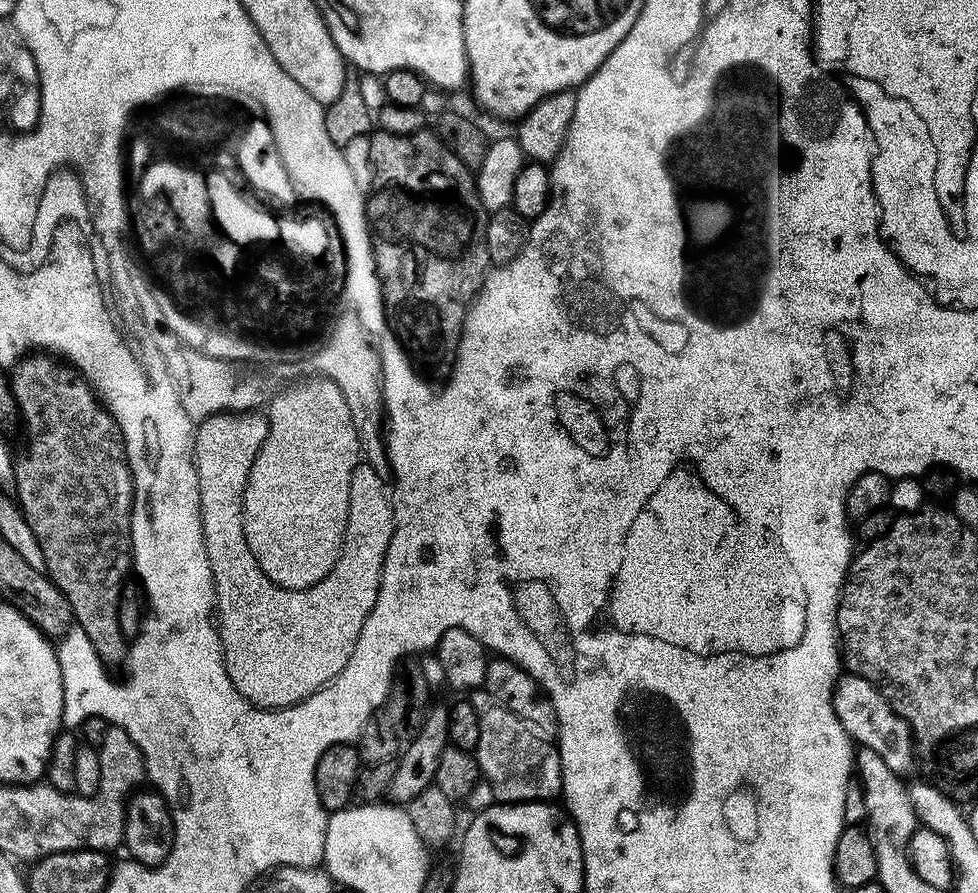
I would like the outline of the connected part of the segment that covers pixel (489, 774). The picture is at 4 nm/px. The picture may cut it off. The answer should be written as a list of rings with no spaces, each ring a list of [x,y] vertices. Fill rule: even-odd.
[[[487,690],[473,691],[470,699],[478,714],[478,746],[474,755],[480,775],[491,784],[497,801],[502,804],[555,801],[564,790],[559,747],[555,743],[547,744],[539,731],[533,730],[510,709],[497,704]]]

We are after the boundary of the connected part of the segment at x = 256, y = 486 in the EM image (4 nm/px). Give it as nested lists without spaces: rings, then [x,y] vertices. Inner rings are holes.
[[[331,377],[304,378],[276,395],[266,409],[266,441],[254,460],[243,492],[243,533],[263,573],[284,589],[306,589],[330,572],[344,544],[349,518],[350,478],[362,453],[353,414]]]

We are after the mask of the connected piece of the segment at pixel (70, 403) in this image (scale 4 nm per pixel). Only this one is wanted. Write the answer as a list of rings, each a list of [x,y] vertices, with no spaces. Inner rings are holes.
[[[29,354],[17,360],[11,372],[12,399],[28,439],[15,457],[14,500],[41,544],[45,573],[68,599],[75,627],[90,638],[90,646],[94,646],[101,660],[109,665],[119,660],[121,663],[127,657],[129,645],[122,634],[122,626],[118,626],[118,602],[120,589],[124,587],[134,561],[132,475],[124,458],[120,427],[101,404],[95,388],[63,359],[52,354]]]

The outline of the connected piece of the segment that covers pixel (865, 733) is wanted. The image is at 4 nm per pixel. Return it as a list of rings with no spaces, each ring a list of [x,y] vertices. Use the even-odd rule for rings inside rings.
[[[844,674],[836,681],[832,690],[832,705],[842,722],[842,726],[848,731],[849,736],[860,748],[874,750],[897,774],[905,774],[912,768],[912,756],[914,757],[914,741],[912,729],[898,713],[893,710],[888,699],[866,678]]]

